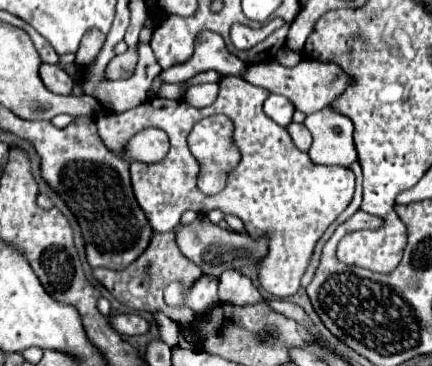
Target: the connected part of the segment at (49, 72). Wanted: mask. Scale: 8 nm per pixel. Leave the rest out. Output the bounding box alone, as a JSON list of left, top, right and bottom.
[41,65,73,95]

